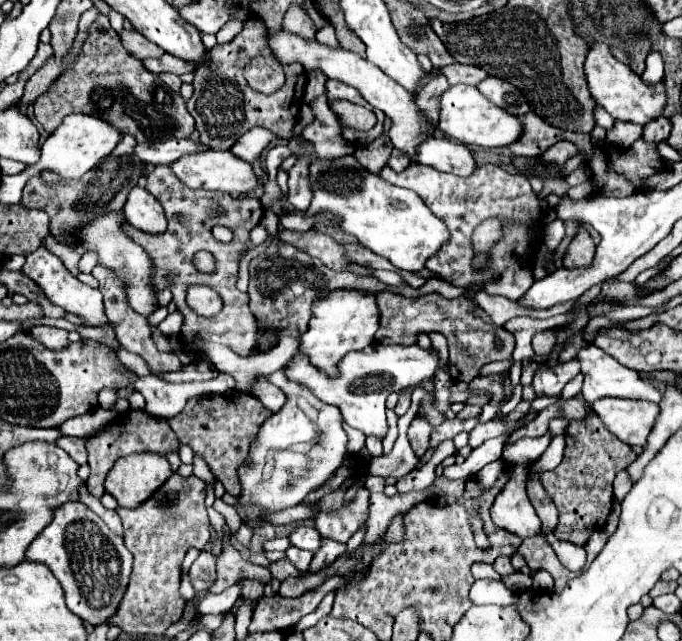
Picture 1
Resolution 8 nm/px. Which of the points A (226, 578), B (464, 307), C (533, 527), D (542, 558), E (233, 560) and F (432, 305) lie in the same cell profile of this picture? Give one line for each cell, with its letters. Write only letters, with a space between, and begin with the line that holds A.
A E
B F
C
D

